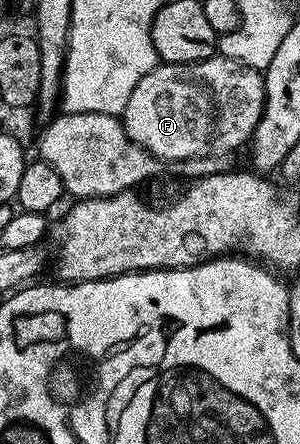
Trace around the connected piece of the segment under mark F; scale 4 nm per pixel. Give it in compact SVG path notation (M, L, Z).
M218 53L196 63L160 62L148 75L141 77L141 81L137 81L137 89L133 89L129 105L125 105L121 116L123 128L134 143L164 161L235 153L257 129L263 112L264 82L264 76L258 70Z

